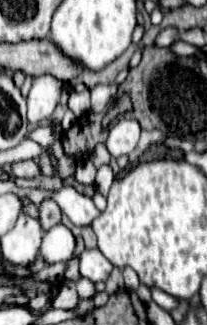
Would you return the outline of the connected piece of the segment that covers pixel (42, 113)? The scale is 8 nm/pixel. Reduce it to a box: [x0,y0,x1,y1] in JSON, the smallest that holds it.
[27,76,63,124]

